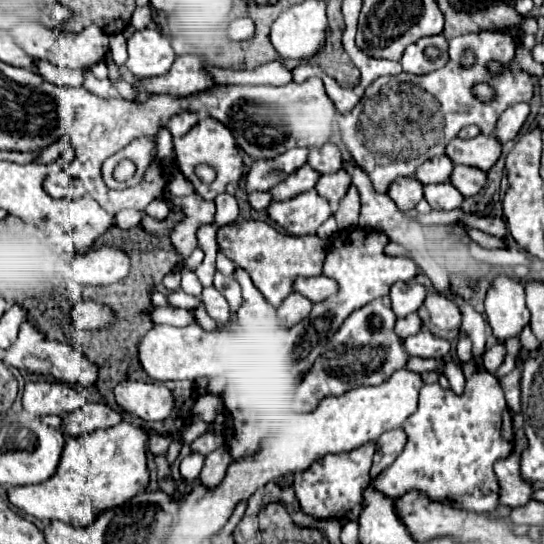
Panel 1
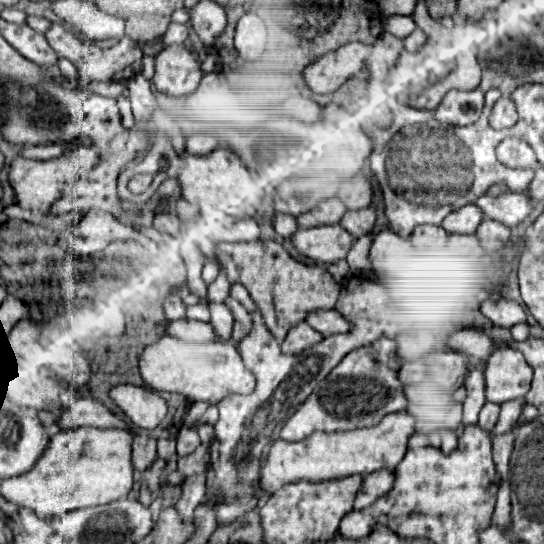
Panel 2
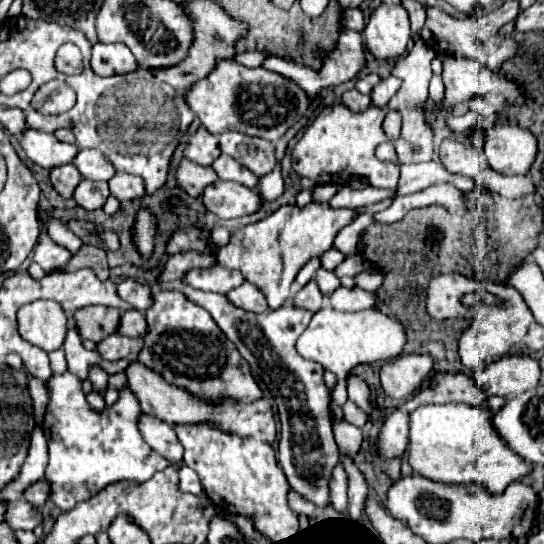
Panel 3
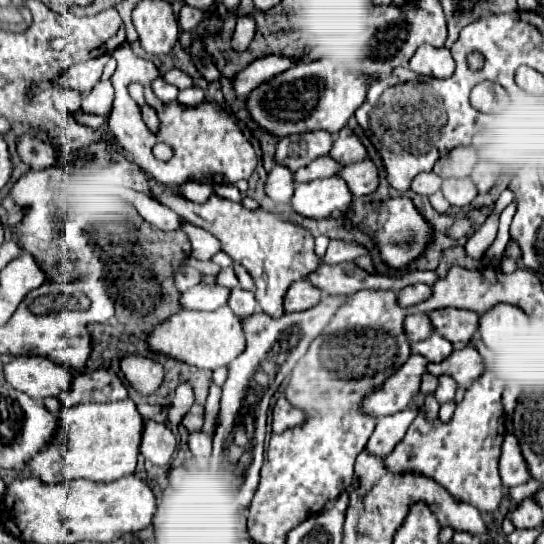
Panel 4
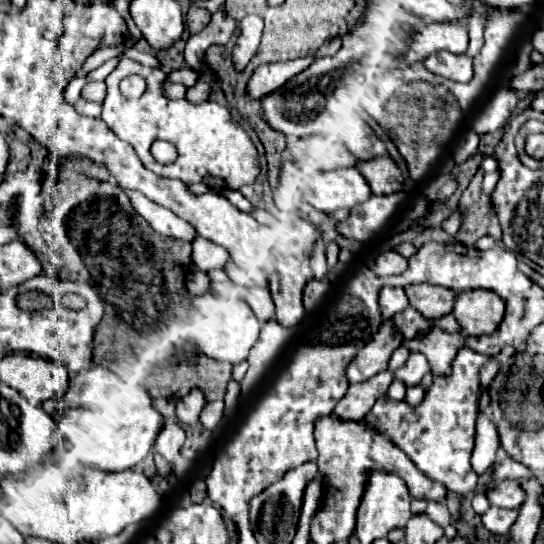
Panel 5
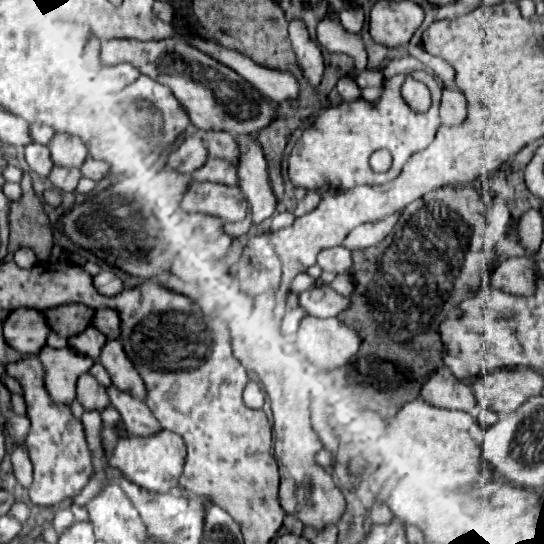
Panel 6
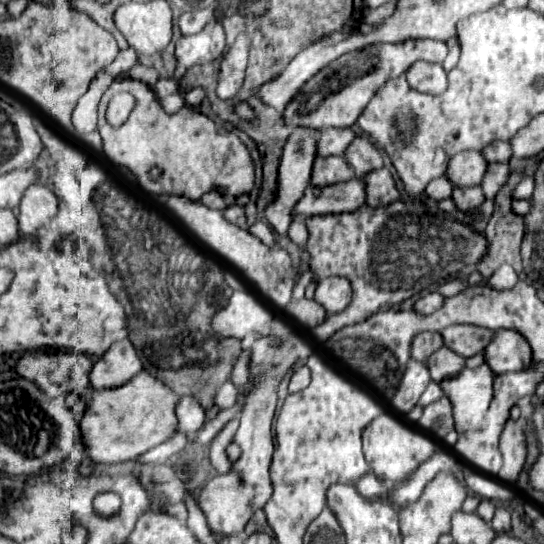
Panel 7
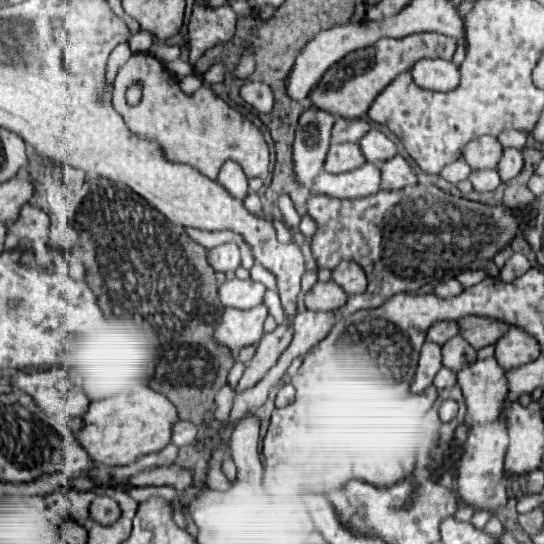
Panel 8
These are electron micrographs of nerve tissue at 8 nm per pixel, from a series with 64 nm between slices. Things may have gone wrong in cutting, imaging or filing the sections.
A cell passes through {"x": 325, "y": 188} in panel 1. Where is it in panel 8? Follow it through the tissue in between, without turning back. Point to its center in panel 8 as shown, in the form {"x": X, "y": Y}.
{"x": 397, "y": 173}

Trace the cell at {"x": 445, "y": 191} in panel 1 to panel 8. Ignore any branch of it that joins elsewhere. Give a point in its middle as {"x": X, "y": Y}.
{"x": 483, "y": 181}

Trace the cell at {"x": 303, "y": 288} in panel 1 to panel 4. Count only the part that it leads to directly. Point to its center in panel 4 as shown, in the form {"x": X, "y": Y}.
{"x": 347, "y": 278}

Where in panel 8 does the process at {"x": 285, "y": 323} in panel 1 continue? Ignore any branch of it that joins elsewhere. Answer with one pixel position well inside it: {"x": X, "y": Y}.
{"x": 323, "y": 296}

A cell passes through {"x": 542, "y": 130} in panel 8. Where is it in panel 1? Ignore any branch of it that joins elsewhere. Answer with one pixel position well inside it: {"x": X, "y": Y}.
{"x": 483, "y": 152}

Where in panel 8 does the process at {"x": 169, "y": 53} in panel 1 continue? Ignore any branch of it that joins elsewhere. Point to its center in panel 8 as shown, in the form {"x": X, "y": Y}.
{"x": 160, "y": 10}

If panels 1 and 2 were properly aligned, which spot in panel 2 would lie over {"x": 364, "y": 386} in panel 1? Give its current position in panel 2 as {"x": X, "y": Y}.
{"x": 353, "y": 426}

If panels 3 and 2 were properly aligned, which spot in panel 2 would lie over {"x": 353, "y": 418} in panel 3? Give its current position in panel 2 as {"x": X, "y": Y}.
{"x": 193, "y": 449}

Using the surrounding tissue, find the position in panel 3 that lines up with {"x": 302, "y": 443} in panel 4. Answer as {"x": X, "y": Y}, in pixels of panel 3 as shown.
{"x": 241, "y": 443}

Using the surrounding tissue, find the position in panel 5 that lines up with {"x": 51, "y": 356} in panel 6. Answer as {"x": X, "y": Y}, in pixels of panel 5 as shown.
{"x": 455, "y": 340}

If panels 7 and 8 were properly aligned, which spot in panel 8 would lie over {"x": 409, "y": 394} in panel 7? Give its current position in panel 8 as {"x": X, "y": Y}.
{"x": 421, "y": 378}

